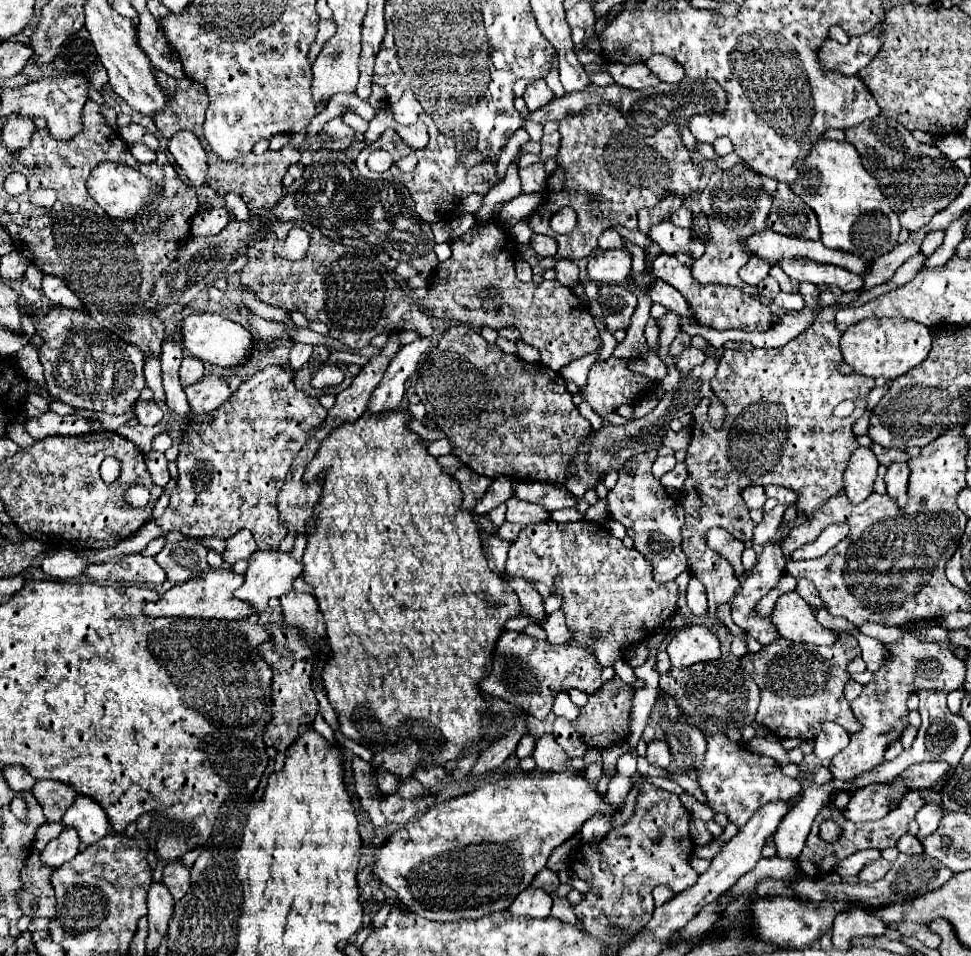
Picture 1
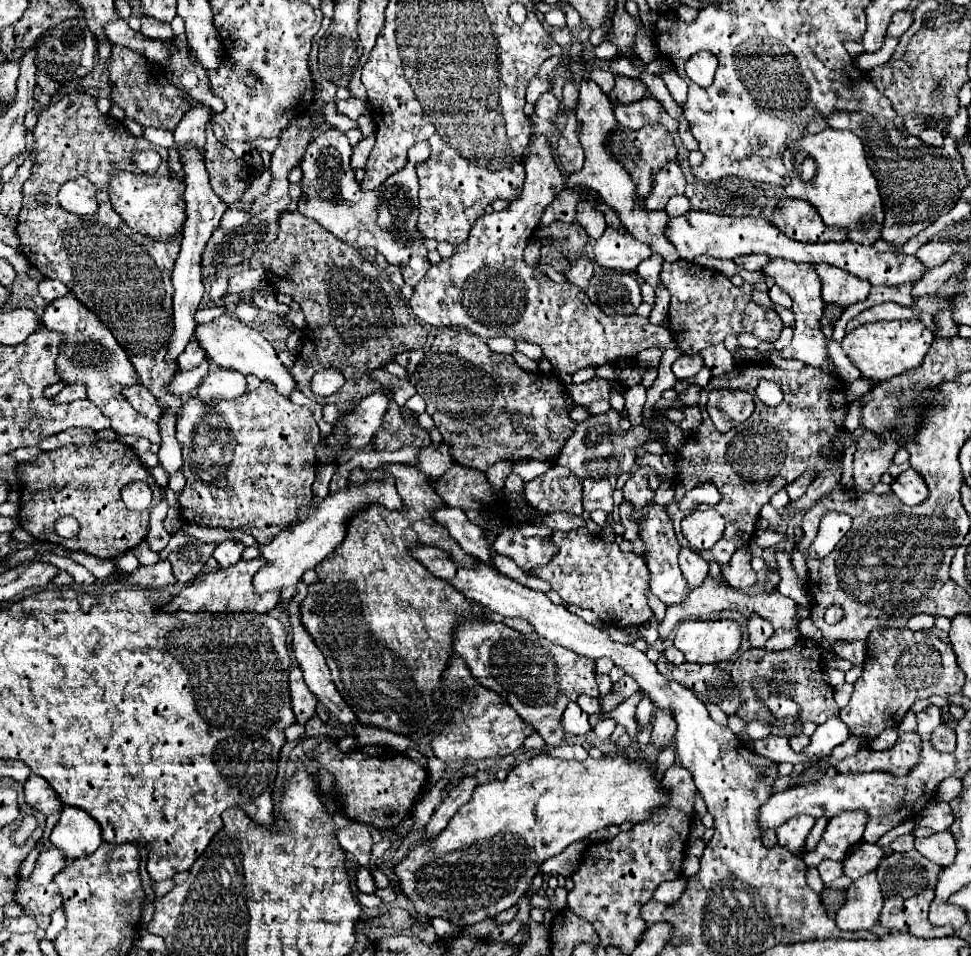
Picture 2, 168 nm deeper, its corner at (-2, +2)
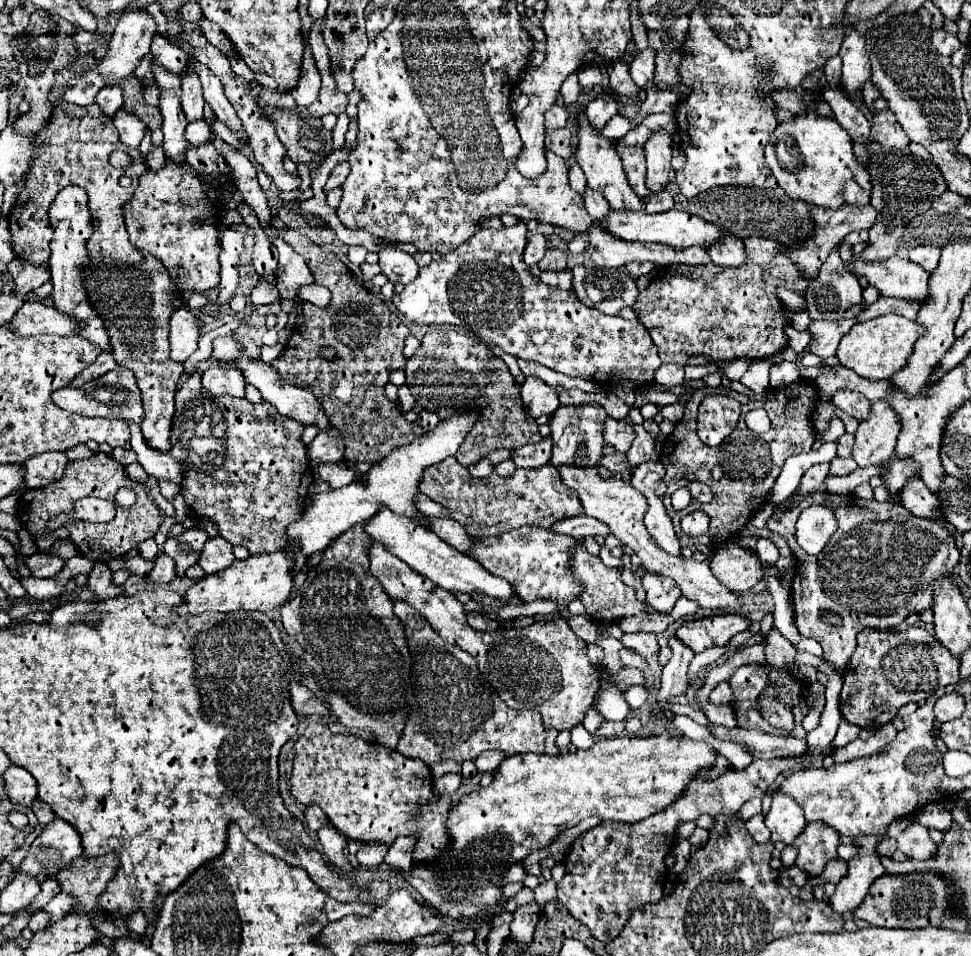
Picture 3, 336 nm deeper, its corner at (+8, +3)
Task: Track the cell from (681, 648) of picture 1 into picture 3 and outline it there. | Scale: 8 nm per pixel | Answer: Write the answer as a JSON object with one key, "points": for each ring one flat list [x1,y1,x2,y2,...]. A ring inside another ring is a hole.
{"points":[[738,613,716,615,698,621,684,621,674,635,694,653,702,653,704,649,726,645,736,633,746,631,748,625,748,619]]}

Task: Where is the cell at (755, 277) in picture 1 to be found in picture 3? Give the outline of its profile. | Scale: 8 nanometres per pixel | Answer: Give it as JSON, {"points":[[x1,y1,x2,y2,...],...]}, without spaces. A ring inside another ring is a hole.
{"points":[[724,239,724,243,716,243,716,247,708,249,712,263,722,267,738,267,746,263,746,249,742,239]]}

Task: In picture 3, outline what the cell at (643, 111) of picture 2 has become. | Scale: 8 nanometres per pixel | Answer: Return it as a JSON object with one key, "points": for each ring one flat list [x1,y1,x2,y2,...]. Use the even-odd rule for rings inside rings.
{"points":[[614,115,614,117,606,123,606,127,602,129,602,135,608,137,608,139,612,139,612,141,618,141,618,139,622,139,632,127,634,127,634,123,632,123,628,117,624,117,624,115]]}

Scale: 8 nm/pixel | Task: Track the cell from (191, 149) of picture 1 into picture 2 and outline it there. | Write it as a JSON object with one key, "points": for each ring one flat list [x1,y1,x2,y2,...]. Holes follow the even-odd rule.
{"points":[[194,104,184,114,184,118,180,120,174,132,176,146,194,144,200,152,204,152,204,130,206,130,208,120,210,120,210,108,206,108,204,104]]}

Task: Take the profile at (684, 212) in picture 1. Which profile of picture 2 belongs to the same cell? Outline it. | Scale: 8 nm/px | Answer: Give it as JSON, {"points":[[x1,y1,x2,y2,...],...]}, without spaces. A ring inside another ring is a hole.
{"points":[[674,196,674,198,668,200,664,210,666,210,668,216,682,216,682,214,686,214,690,210,690,202,688,202,686,196]]}

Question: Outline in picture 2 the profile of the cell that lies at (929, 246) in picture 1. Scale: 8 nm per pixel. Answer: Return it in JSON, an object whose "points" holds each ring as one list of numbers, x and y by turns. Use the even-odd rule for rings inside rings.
{"points":[[926,242,918,252,916,258,926,264,926,268,936,268,952,256,952,248,948,242]]}

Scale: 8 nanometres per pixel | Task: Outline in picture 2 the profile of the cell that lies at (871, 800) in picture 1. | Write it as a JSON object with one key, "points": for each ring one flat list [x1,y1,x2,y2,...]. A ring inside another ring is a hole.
{"points":[[842,812,830,818,818,846,812,852,804,854,804,862,816,868,824,860,844,860,848,848,862,840,864,824,864,812]]}

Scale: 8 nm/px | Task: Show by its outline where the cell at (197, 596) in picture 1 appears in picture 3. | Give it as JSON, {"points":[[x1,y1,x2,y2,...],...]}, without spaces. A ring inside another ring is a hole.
{"points":[[284,551,264,553,264,555,250,555,248,559,236,559,224,571,206,575,204,579,196,581,184,595,182,605,174,607,178,615,198,615,206,611,262,611,268,613,286,603,294,577,290,569,294,565,292,555,284,555]]}

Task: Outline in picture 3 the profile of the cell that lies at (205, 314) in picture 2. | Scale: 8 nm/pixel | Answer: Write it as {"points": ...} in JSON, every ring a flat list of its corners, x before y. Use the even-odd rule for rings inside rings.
{"points":[[186,307,176,309,170,317,170,357,184,363,198,349,198,335,198,317]]}

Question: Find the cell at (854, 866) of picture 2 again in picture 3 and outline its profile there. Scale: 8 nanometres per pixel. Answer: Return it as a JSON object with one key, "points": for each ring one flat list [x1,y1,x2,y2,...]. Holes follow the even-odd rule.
{"points":[[834,859,830,861,824,871,822,871,822,879,824,881,832,881,832,883,838,883,846,873,846,861,844,859]]}

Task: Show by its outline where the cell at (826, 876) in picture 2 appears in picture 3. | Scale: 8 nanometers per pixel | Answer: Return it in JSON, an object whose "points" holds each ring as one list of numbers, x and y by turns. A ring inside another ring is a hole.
{"points":[[792,865,792,867,790,867,786,873,782,873,782,877,780,877,780,883,782,883,784,887,788,887,788,885,804,887,808,881,810,881,810,877,808,877,802,869,798,869,796,865]]}

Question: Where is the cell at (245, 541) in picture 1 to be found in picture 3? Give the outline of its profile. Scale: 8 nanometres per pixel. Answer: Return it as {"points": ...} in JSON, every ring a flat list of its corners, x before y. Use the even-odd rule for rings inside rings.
{"points":[[214,537,208,539,208,543,204,545,204,551,198,559,198,565,206,571,206,573,216,573,226,569,228,565,234,563,234,553,232,553,232,543,228,543,224,537]]}

